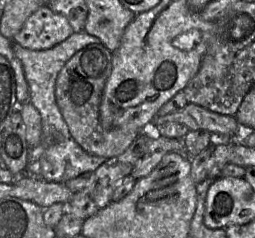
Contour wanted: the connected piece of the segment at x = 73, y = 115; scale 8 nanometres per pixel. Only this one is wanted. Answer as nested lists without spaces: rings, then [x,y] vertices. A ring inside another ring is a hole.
[[[93,43],[77,51],[60,70],[55,84],[58,108],[74,140],[86,152],[110,159],[122,154],[141,131],[104,129],[99,118],[102,91],[112,69],[112,52],[102,44]]]

